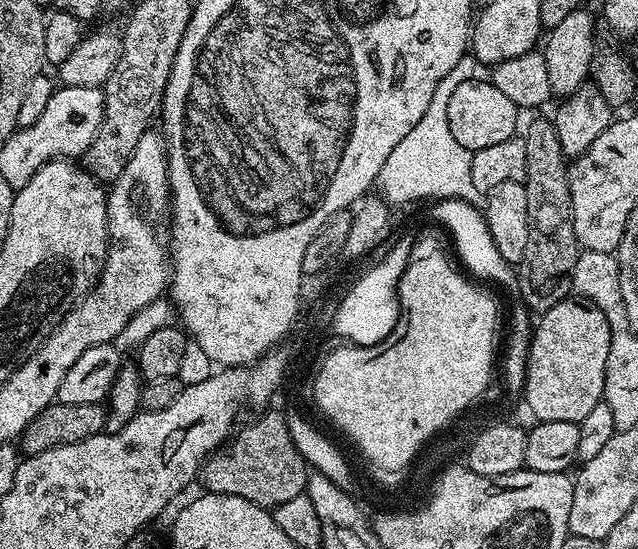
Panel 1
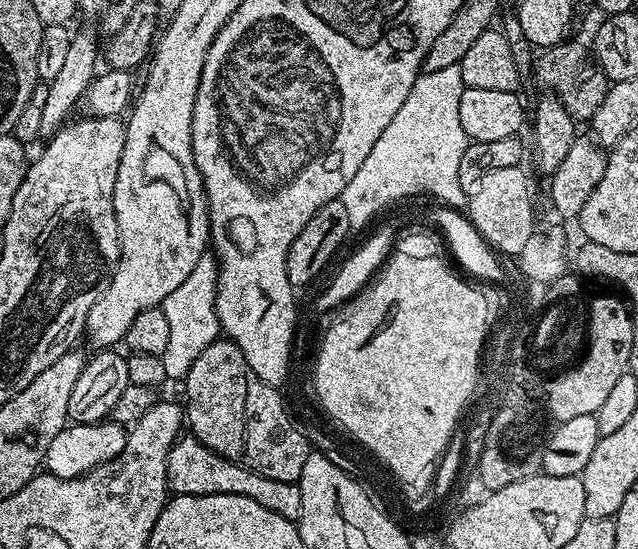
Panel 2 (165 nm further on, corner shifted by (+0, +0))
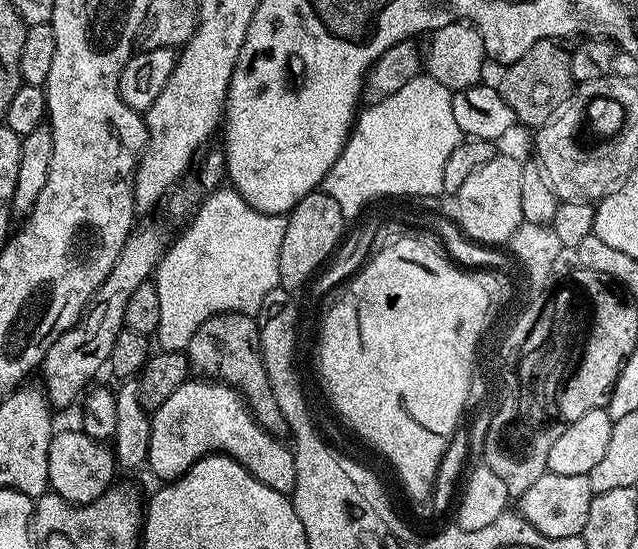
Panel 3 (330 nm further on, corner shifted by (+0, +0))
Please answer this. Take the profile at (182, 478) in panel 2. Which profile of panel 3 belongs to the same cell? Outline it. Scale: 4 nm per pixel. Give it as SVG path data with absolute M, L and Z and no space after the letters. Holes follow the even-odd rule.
M189 378L185 384L178 386L156 412L151 413L152 429L150 430L150 450L146 461L147 467L152 467L154 475L160 482L171 482L178 479L194 462L204 456L219 454L234 458L258 482L266 482L270 490L278 490L278 494L291 497L294 490L294 454L287 443L284 444L279 435L268 432L252 417L247 402L236 389L218 380L207 378Z

